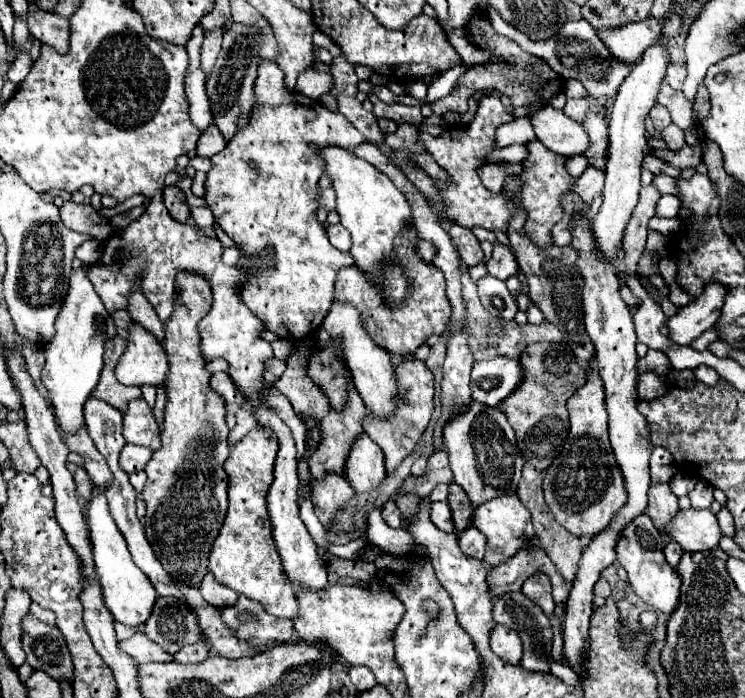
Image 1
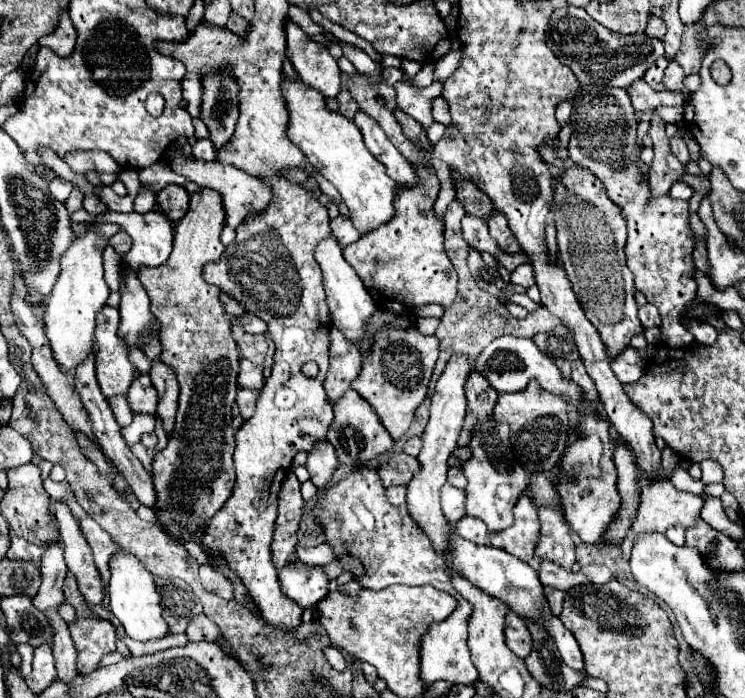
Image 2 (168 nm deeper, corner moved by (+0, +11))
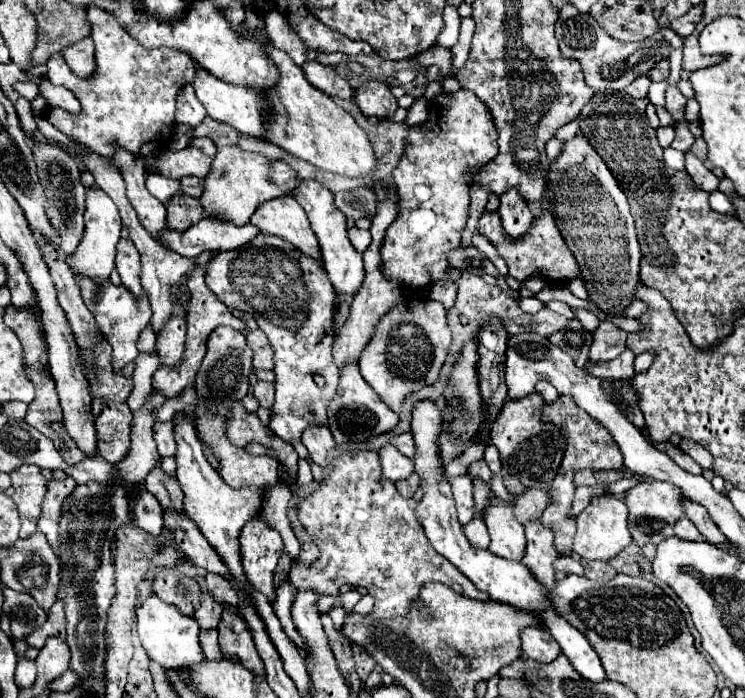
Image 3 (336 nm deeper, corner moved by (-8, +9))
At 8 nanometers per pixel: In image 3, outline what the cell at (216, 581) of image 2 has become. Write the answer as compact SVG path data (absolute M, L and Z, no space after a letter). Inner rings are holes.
M207 573L205 579L207 579L209 591L211 591L217 599L221 599L223 603L233 605L233 607L239 605L239 595L237 595L237 591L231 587L231 583L229 583L225 577L221 577L221 575L217 575L217 573Z

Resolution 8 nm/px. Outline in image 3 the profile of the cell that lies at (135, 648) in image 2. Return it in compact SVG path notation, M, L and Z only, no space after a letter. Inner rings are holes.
M201 631L199 641L201 641L203 653L205 653L205 657L207 657L207 659L231 659L231 661L237 661L237 657L223 655L223 653L219 651L219 643L217 643L217 631Z

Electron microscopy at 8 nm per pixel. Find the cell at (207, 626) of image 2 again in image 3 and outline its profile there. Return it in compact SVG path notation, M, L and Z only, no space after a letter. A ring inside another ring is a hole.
M203 593L201 607L195 611L195 621L201 629L217 629L217 625L221 623L221 613L223 611L219 611L219 603Z

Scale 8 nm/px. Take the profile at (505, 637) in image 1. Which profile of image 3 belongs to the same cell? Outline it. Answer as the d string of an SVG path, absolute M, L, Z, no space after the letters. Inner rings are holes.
M525 627L521 631L521 649L523 655L539 661L539 663L549 663L555 659L555 655L559 655L561 647L555 643L555 639L551 639L551 635L547 635L547 631L537 629L537 627Z

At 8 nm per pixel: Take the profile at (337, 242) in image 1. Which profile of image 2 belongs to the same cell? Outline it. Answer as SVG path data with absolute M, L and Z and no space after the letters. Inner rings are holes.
M339 215L339 217L335 217L331 221L331 231L337 237L337 241L339 241L341 247L347 247L347 245L355 243L361 237L359 231L351 225L351 219L349 217L343 217L343 215Z

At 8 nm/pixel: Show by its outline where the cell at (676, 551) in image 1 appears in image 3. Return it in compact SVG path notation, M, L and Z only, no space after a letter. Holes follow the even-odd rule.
M687 517L679 519L679 523L675 523L675 535L679 539L685 539L685 541L703 541L703 537L697 531L697 527Z

